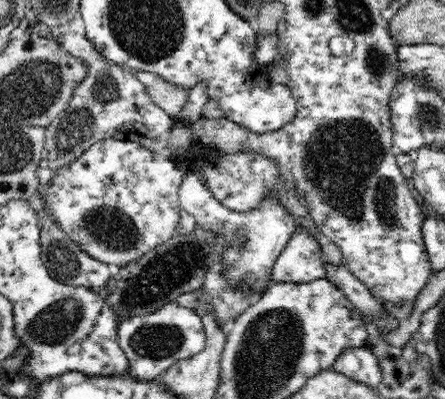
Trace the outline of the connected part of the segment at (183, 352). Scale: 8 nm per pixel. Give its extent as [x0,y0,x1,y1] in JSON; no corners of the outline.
[117,302,206,382]

